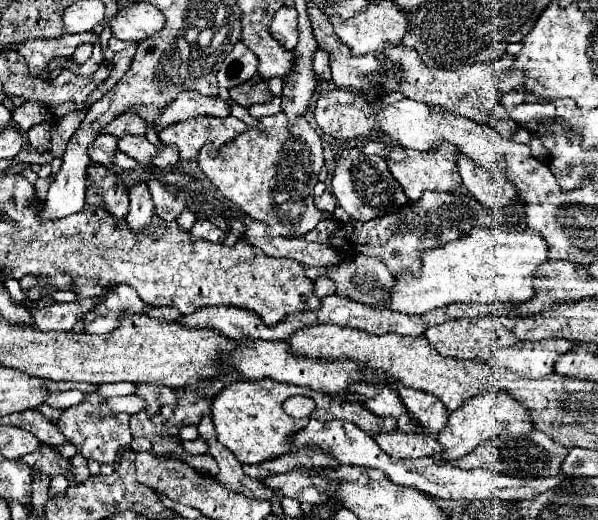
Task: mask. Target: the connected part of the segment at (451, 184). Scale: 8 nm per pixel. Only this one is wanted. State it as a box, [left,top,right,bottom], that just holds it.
[386,145,460,201]

